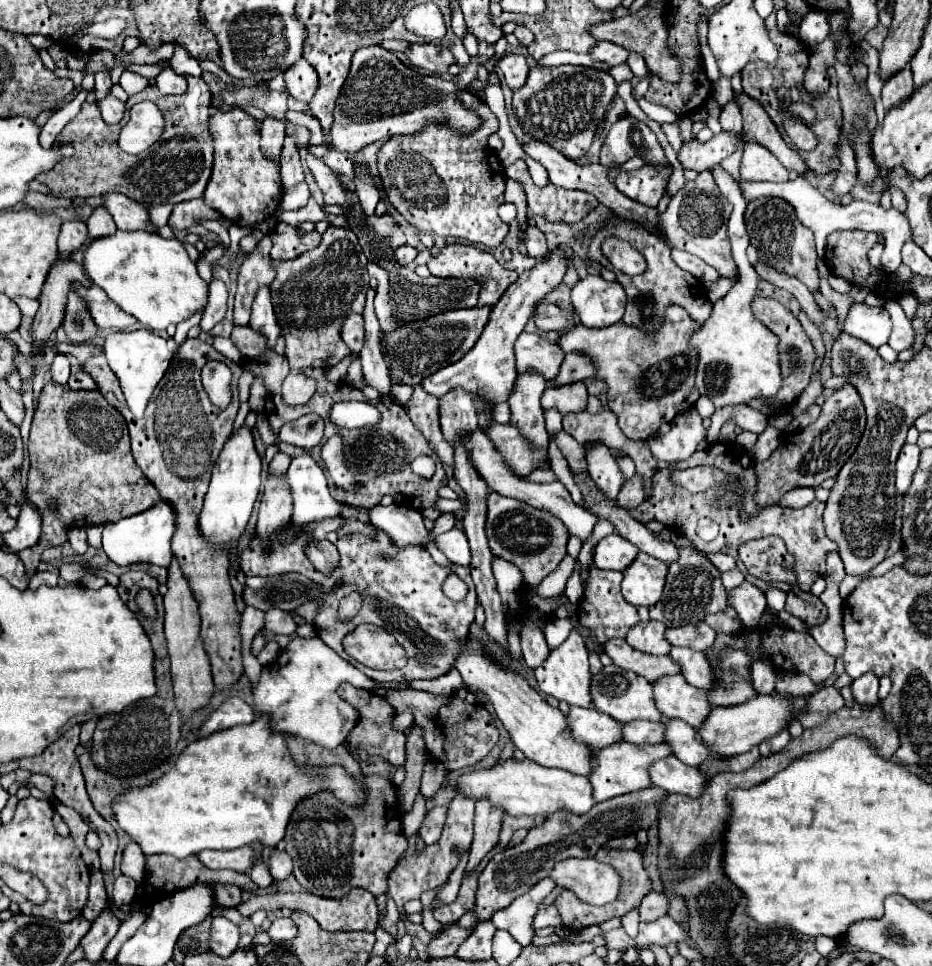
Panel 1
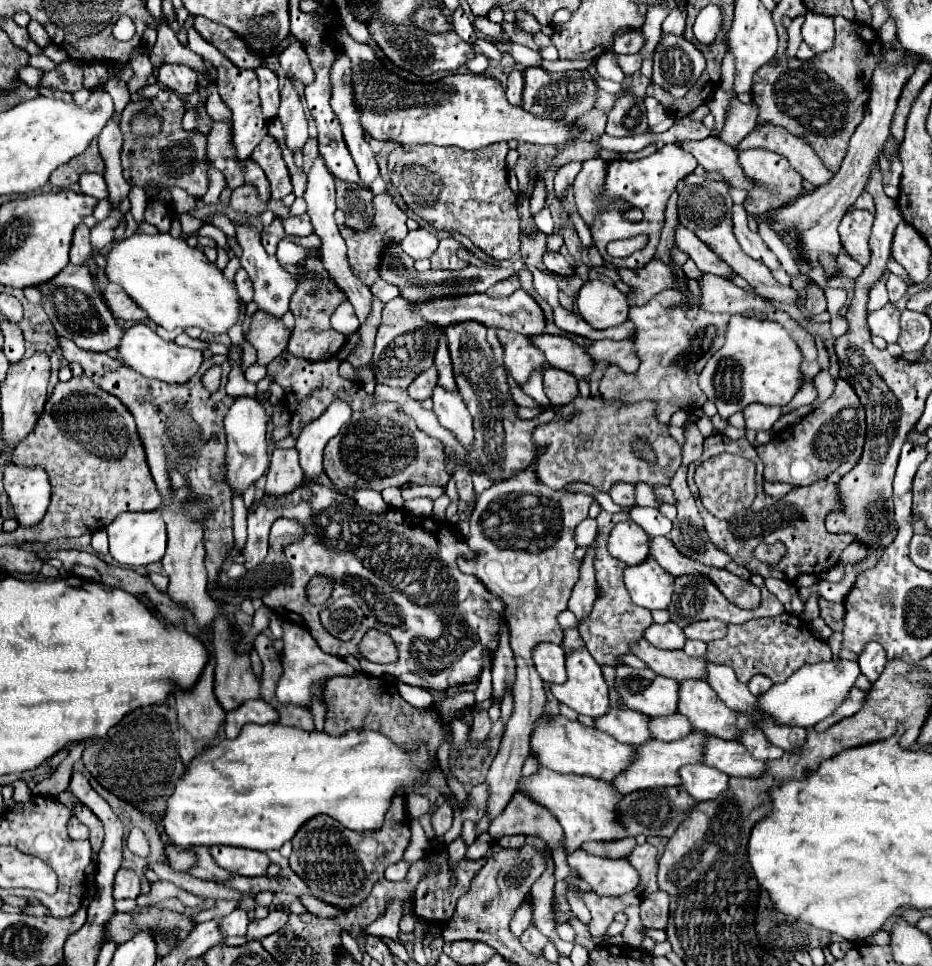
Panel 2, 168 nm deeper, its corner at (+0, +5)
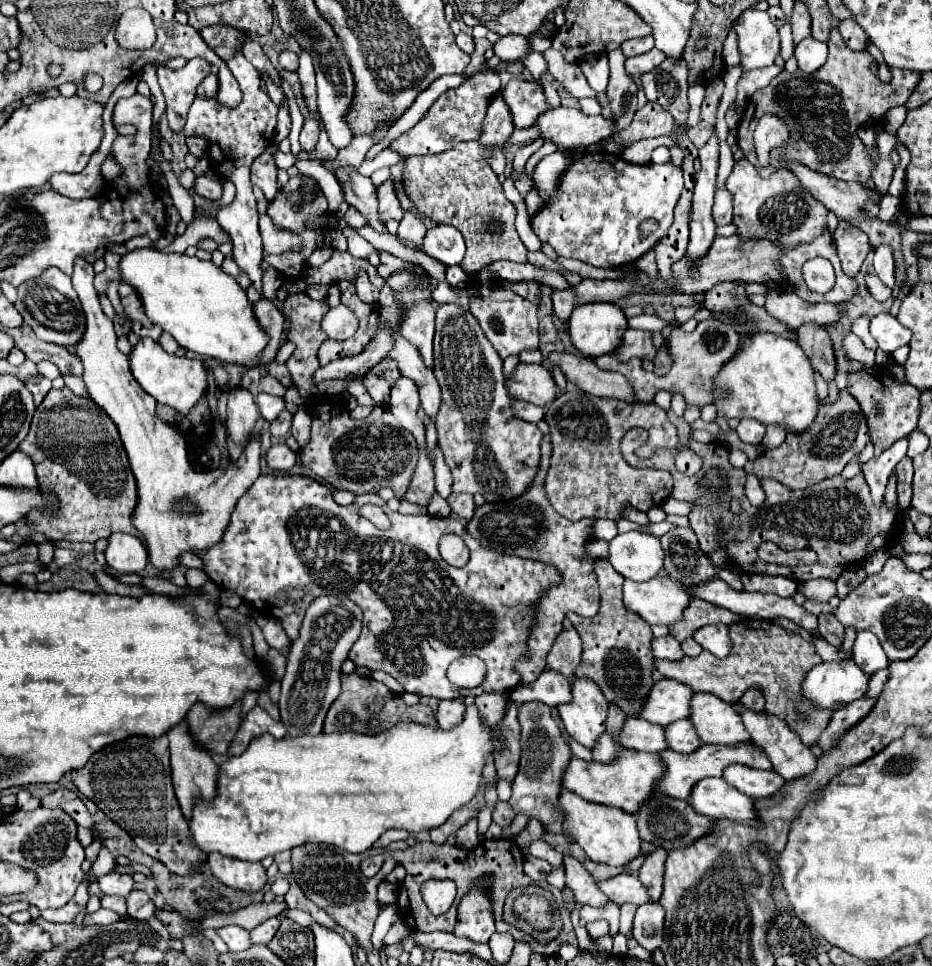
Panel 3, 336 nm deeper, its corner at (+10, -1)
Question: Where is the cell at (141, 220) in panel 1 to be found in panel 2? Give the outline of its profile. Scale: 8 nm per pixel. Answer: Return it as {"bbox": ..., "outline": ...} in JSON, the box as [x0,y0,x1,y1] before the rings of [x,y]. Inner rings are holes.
{"bbox":[80,173,108,199],"outline":[[[84,173],[80,175],[80,187],[86,195],[92,195],[96,199],[108,199],[108,185],[102,175],[98,173]]]}

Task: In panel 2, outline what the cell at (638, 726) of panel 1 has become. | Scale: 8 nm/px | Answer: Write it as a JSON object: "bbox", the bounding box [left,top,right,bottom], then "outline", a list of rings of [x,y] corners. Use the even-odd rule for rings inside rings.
{"bbox":[648,713,692,741],"outline":[[[680,713],[666,715],[666,717],[650,717],[648,729],[652,733],[652,739],[658,741],[674,741],[692,733],[690,721]]]}

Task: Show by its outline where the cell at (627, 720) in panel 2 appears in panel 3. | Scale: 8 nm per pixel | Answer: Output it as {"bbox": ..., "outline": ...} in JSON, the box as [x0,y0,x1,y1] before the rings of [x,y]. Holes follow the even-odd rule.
{"bbox":[618,717,668,751],"outline":[[[642,717],[626,719],[618,739],[624,747],[634,751],[666,751],[668,749],[664,727],[648,723]]]}

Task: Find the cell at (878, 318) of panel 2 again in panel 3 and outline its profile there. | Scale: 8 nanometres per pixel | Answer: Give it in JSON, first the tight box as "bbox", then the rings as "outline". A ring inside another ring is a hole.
{"bbox":[870,313,912,353],"outline":[[[880,313],[870,321],[870,333],[878,341],[878,347],[886,353],[894,353],[898,347],[908,345],[912,331],[904,327],[894,315]]]}

